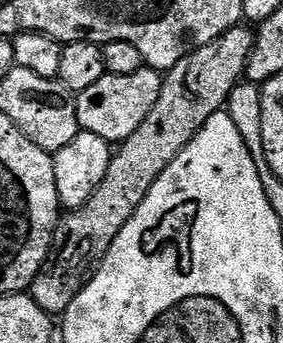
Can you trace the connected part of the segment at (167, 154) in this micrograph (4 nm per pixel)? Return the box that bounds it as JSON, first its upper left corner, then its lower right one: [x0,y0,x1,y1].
[29,25,255,316]

